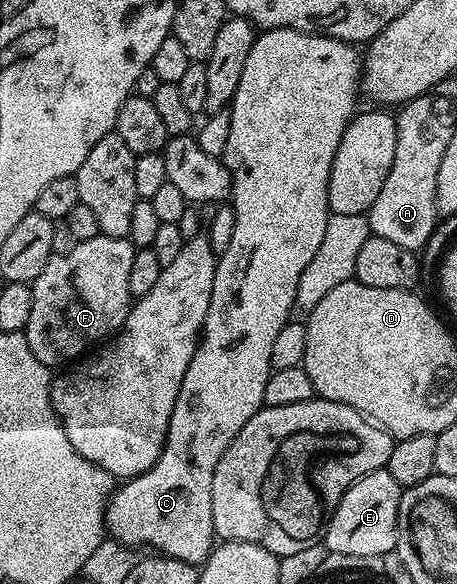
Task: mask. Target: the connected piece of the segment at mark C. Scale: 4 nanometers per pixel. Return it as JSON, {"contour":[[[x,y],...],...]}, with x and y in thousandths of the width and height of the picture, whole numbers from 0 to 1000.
{"contour":[[[600,46],[593,53],[560,58],[554,84],[545,84],[545,98],[536,103],[536,120],[527,125],[527,139],[519,139],[519,159],[505,170],[501,188],[501,241],[492,260],[495,291],[508,303],[503,353],[514,358],[514,397],[501,411],[501,426],[492,426],[470,452],[466,474],[466,502],[457,515],[457,536],[444,551],[444,570],[431,598],[422,604],[422,618],[414,618],[414,632],[405,632],[405,652],[396,652],[396,673],[387,673],[387,693],[379,693],[379,714],[370,714],[365,755],[357,774],[344,789],[313,813],[295,813],[289,820],[263,825],[243,842],[234,858],[230,884],[230,909],[245,925],[276,938],[302,940],[315,930],[322,937],[341,937],[348,947],[405,947],[411,964],[442,966],[466,942],[475,918],[466,906],[466,810],[475,803],[475,789],[492,776],[492,769],[527,741],[527,735],[545,721],[545,714],[562,709],[578,695],[580,652],[597,634],[597,584],[606,570],[639,545],[637,533],[648,531],[650,481],[659,481],[659,467],[667,467],[667,454],[685,447],[694,425],[711,406],[711,385],[720,356],[716,332],[720,330],[720,296],[729,283],[729,269],[737,262],[737,248],[746,248],[746,235],[768,205],[781,195],[777,175],[790,170],[790,87],[783,79],[731,67],[718,60],[678,60],[674,53],[652,53],[630,46]]]}

